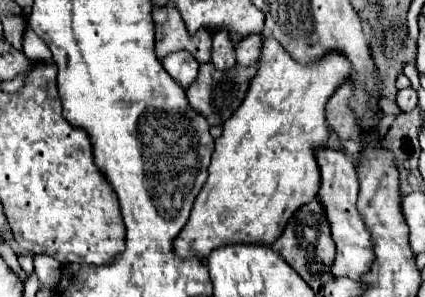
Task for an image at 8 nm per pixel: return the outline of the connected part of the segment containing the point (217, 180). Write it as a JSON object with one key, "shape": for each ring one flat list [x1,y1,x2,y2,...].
{"shape":[[263,36,263,46,261,46,261,56,257,60,257,72,249,82,249,90,241,102,241,106,231,114,231,118,227,118,223,122,223,134,219,140,215,140,215,150,211,156,211,164,209,164,209,176,207,182,203,184,201,192,195,198,193,210,191,210,191,218,187,222,187,226,183,228,183,234,179,234,179,238,175,240,175,250,179,250,179,254,199,254,201,258,207,256,207,250,213,250,215,246,223,246,223,242,267,242,273,244,275,238,279,236,279,230,283,230,283,226,287,224,287,218,291,218,291,212,295,212,299,206,303,206,303,202,311,202,311,198,315,198,319,186,321,186,321,174,319,174,319,166,315,160,315,150,325,146,329,140,329,128,327,128,327,118,325,118,325,104,329,102,331,94,349,80,351,76,351,62,347,60,345,54,341,52,325,52,321,58,317,58,311,64,301,64,297,60,291,58,289,52,285,52,285,48,273,38,273,36]]}

